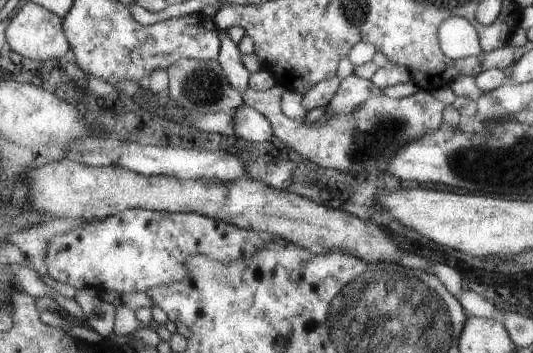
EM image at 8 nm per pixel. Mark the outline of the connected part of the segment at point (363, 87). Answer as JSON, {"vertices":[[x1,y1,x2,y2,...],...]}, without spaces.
{"vertices":[[354,73,339,80,335,95,324,108,324,116,336,116,336,114,350,114,358,104,368,100,370,96,380,96,372,82,358,78]]}

